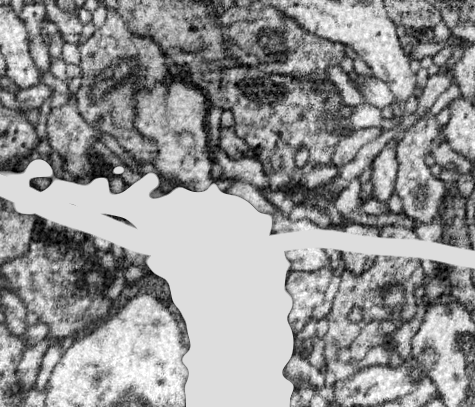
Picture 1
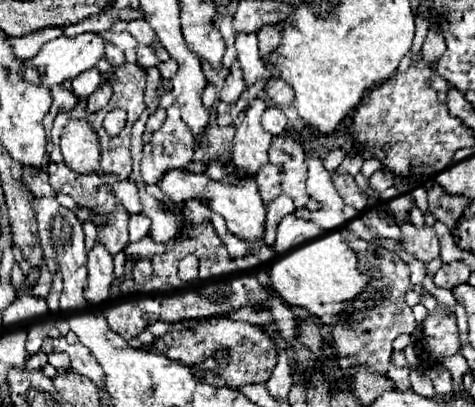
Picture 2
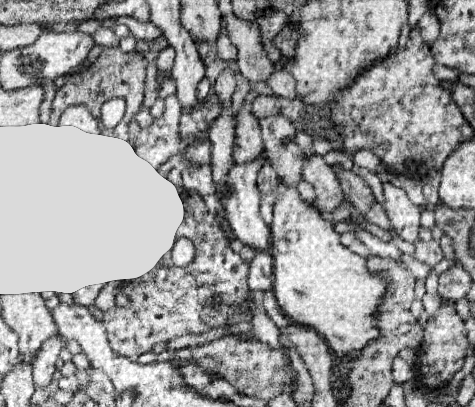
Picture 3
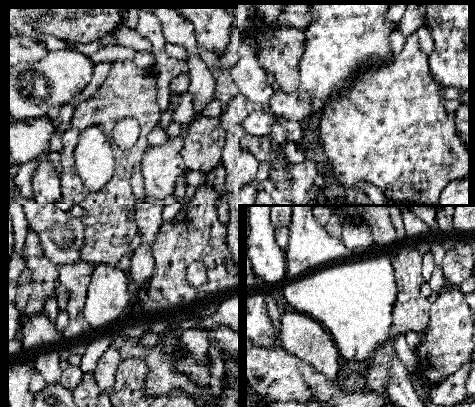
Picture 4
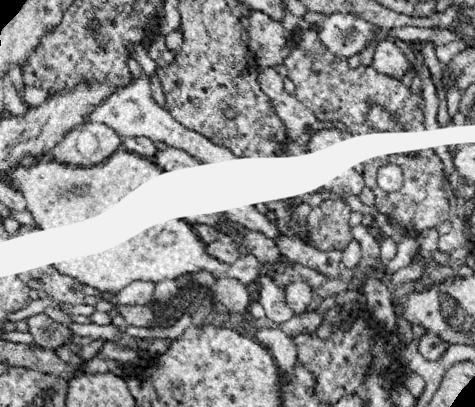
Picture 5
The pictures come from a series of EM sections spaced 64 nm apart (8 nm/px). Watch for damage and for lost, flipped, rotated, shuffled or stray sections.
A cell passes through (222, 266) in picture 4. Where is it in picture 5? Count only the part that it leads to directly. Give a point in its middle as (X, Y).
(212, 74)

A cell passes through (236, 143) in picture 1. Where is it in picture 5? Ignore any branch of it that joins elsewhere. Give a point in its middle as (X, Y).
(140, 145)

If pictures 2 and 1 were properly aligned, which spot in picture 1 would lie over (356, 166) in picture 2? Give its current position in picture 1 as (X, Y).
(118, 255)

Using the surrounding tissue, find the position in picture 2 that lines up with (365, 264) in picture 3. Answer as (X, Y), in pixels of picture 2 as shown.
(362, 256)

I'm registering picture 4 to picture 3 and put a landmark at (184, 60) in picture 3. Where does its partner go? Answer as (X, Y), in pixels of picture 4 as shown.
(195, 78)

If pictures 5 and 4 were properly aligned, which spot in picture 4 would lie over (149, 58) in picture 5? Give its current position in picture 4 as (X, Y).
(195, 329)

